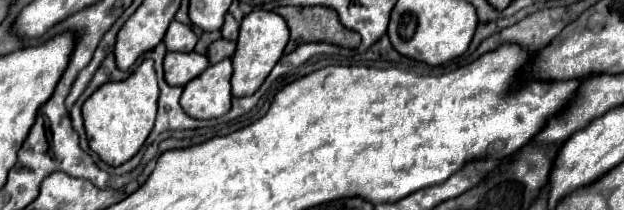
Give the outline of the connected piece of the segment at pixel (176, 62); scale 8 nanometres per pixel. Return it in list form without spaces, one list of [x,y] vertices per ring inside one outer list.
[[[168,52],[164,58],[164,78],[170,86],[186,86],[208,66],[208,58],[198,52]]]

